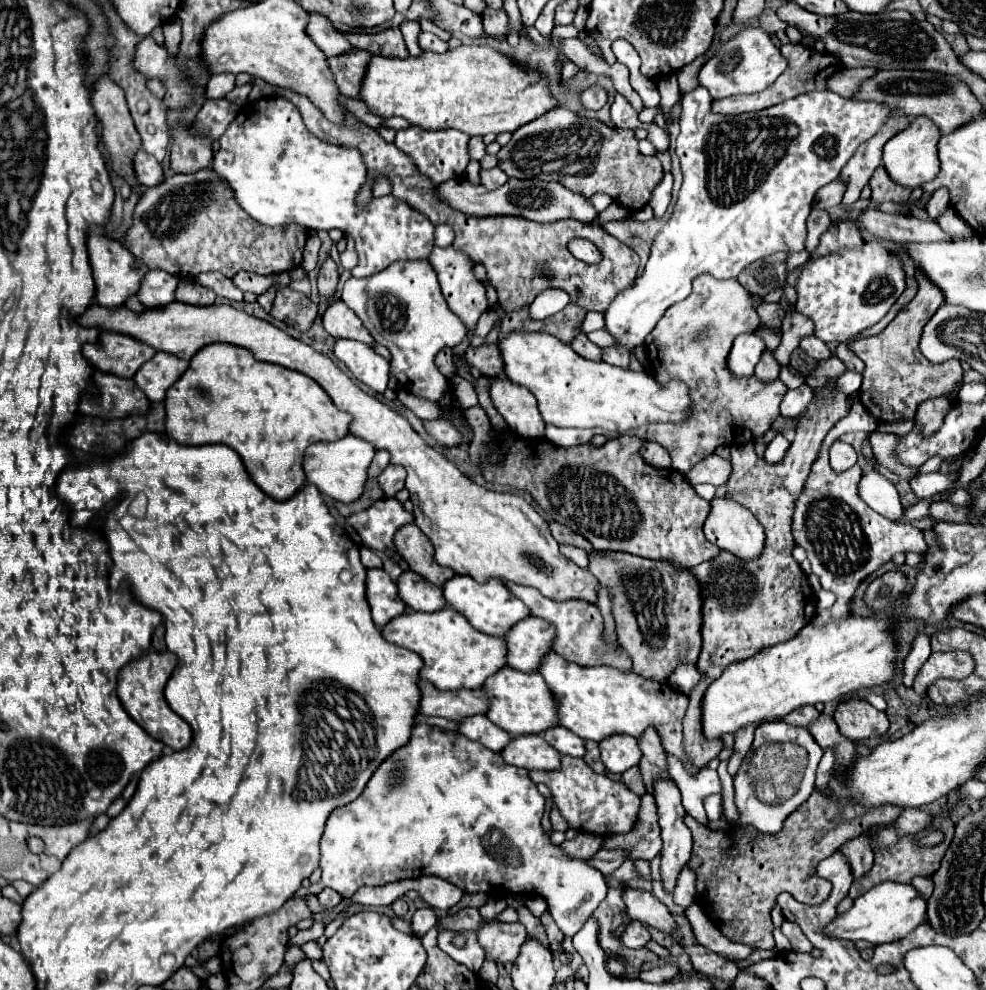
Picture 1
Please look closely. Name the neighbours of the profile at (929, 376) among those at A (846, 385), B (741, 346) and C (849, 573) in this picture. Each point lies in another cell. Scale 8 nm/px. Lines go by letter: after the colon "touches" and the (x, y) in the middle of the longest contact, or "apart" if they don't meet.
A: touches (861, 382)
B: apart
C: touches (868, 411)

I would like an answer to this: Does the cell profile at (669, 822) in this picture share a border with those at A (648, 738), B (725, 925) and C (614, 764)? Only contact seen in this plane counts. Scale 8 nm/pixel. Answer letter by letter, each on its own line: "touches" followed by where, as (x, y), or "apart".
A: touches (657, 779)
B: touches (691, 838)
C: apart

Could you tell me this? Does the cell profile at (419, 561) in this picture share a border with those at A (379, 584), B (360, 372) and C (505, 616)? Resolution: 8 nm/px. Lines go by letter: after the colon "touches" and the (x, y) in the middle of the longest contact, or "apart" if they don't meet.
A: apart
B: apart
C: touches (449, 579)

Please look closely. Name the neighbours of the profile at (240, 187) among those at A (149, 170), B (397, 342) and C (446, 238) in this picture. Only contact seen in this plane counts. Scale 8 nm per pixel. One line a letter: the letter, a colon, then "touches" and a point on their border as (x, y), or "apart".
A: apart
B: touches (387, 266)
C: touches (434, 235)

